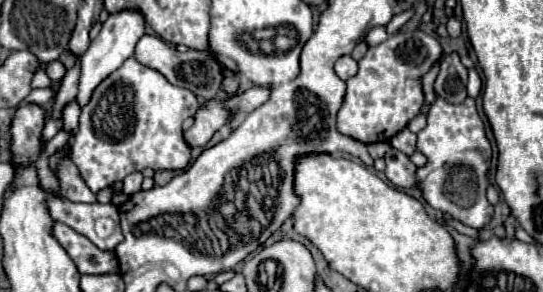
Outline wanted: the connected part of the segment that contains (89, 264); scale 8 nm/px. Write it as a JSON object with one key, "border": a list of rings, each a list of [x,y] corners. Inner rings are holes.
{"border":[[[54,221],[52,235],[70,255],[70,259],[76,263],[80,273],[90,273],[90,275],[118,273],[118,259],[114,257],[114,253],[100,251],[88,237],[76,233],[72,227]]]}

